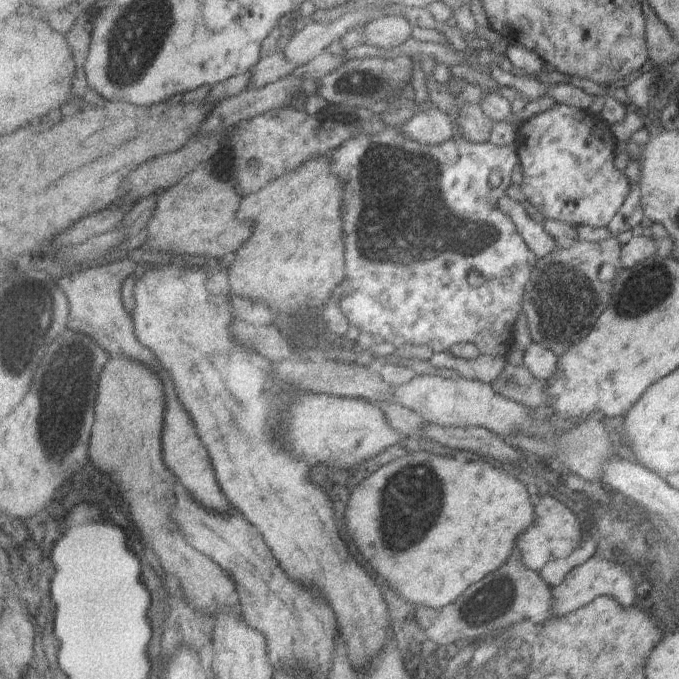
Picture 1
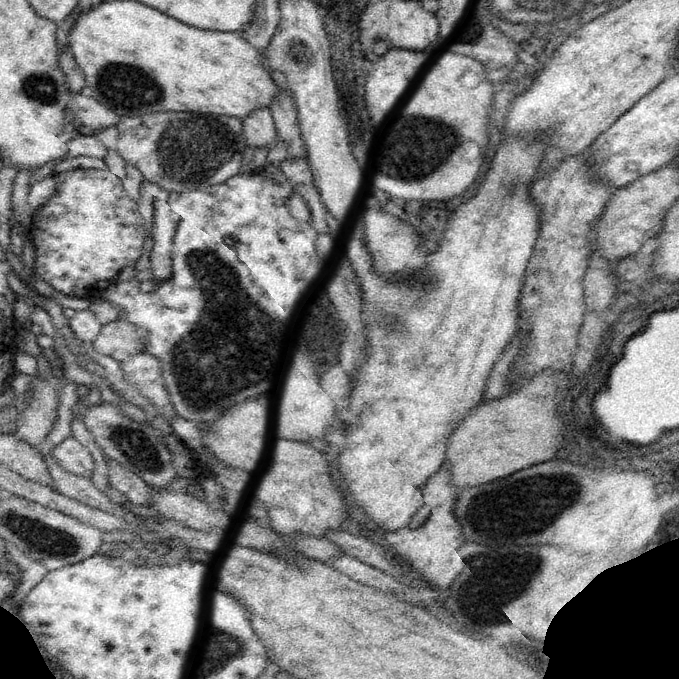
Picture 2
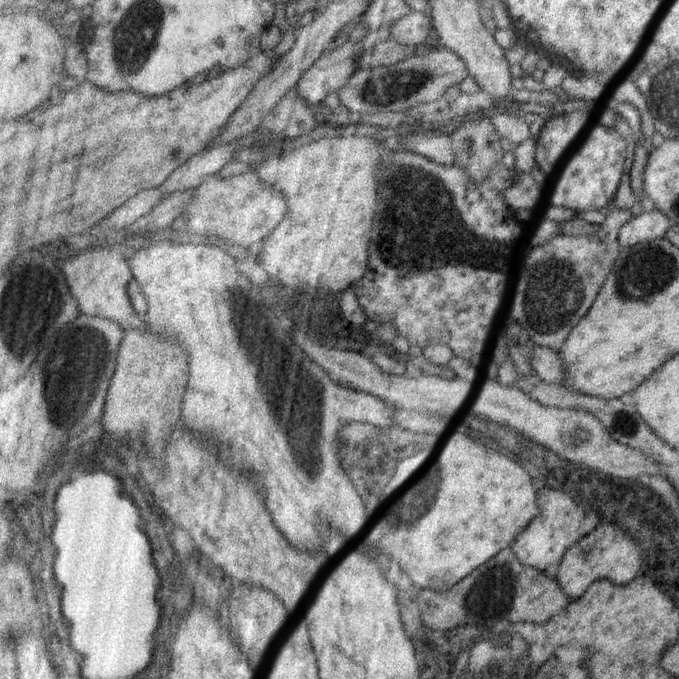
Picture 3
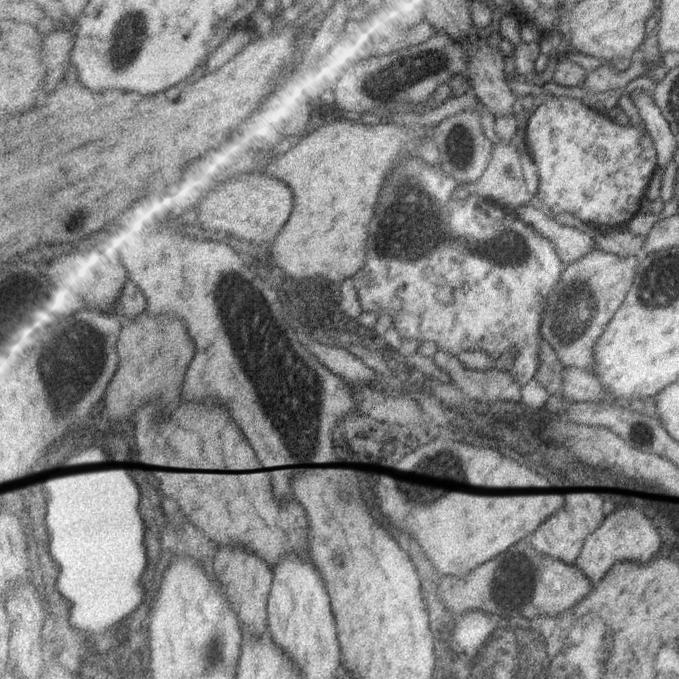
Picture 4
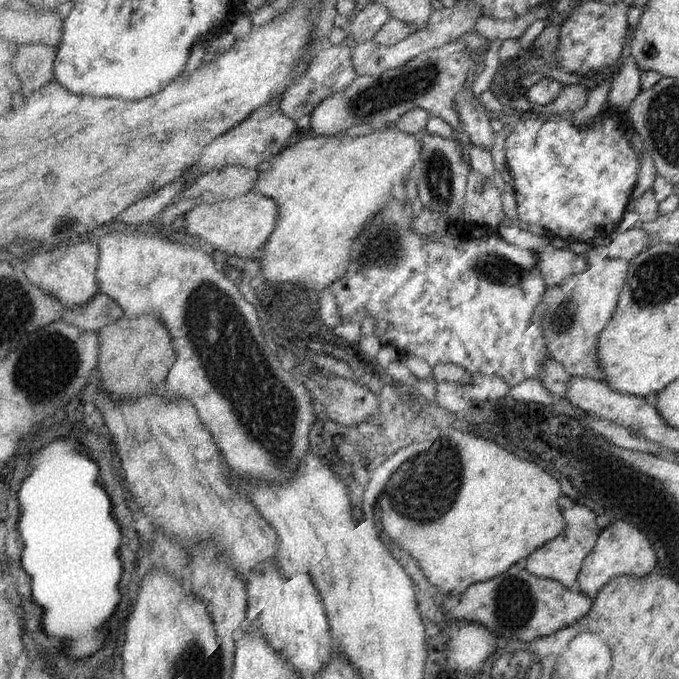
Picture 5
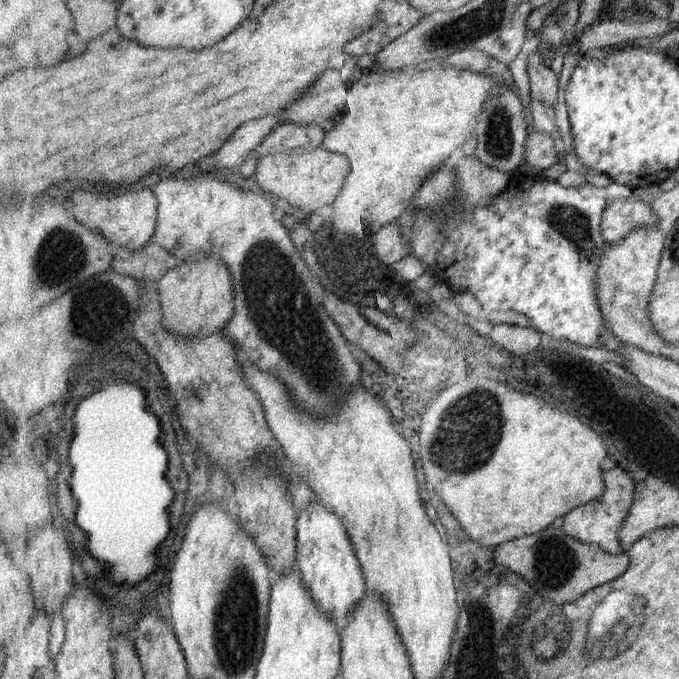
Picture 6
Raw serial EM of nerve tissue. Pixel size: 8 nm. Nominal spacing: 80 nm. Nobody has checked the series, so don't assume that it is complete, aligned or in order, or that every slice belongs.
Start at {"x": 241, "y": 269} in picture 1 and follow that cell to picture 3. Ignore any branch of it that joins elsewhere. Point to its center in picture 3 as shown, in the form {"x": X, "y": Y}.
{"x": 330, "y": 184}

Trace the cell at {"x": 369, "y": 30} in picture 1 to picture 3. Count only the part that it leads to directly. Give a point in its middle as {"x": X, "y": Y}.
{"x": 414, "y": 29}

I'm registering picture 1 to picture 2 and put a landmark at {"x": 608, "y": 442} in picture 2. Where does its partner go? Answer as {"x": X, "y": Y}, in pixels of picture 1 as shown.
{"x": 73, "y": 488}

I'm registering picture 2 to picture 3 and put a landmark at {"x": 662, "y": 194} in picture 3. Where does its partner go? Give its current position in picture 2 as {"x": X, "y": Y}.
{"x": 43, "y": 113}

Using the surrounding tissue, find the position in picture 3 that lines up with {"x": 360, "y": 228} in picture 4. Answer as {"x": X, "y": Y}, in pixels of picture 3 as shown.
{"x": 366, "y": 231}

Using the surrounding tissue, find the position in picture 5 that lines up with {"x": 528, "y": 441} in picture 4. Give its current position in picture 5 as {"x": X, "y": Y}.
{"x": 520, "y": 440}

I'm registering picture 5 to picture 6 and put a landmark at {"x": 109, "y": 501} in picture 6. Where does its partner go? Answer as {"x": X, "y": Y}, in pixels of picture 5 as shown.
{"x": 56, "y": 548}

